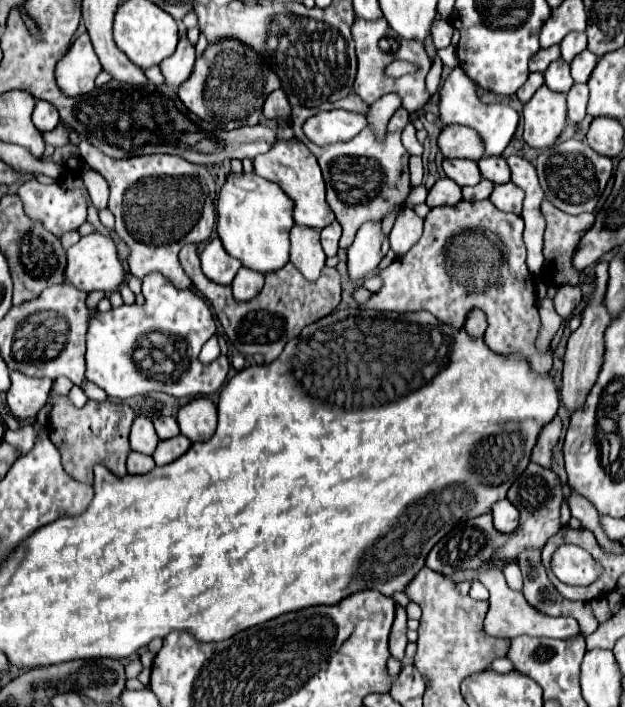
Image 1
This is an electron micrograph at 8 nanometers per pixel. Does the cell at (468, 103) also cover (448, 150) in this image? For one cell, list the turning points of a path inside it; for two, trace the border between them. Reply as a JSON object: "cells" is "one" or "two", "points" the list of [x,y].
{"cells":"two","points":[[443,126],[456,124],[474,129],[484,142],[484,156]]}

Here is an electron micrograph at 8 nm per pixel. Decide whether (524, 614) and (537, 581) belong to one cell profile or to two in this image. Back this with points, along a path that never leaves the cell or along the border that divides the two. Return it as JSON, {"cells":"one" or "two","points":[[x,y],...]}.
{"cells":"two","points":[[522,592],[526,601],[536,611],[544,615],[574,617],[579,623],[581,634]]}

